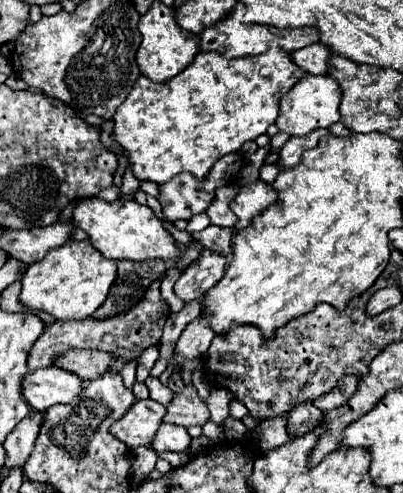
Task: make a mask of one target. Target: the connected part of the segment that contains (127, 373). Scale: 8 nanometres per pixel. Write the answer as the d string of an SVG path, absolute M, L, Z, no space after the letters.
M137 359L127 361L123 365L123 369L121 369L121 377L123 377L123 381L125 381L127 387L133 387L133 383L135 383L135 369L137 369Z

